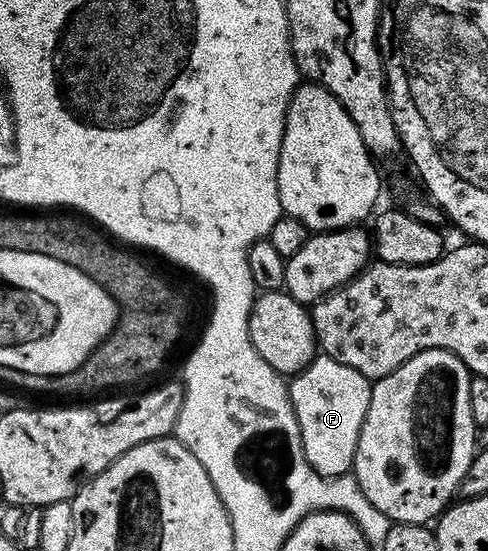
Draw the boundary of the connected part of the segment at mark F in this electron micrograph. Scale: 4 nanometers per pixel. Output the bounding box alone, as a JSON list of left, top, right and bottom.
[288,354,372,476]

